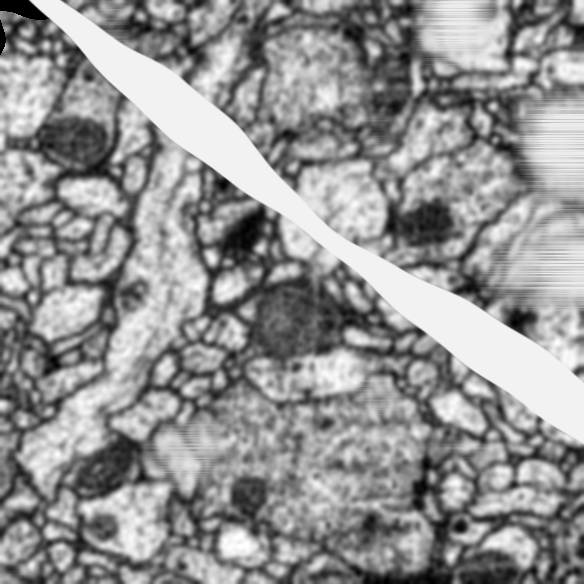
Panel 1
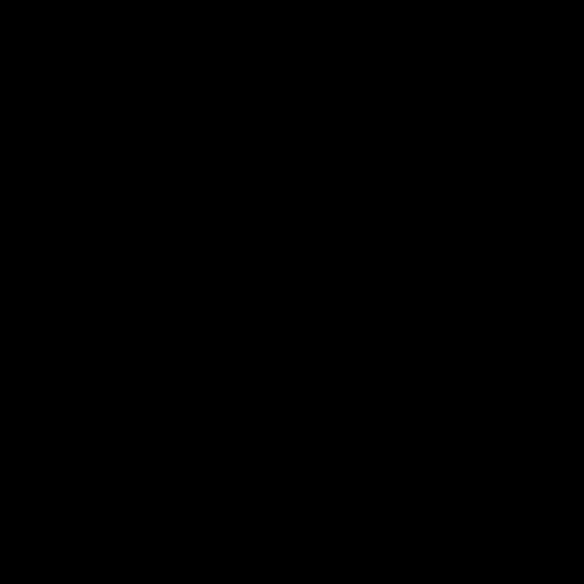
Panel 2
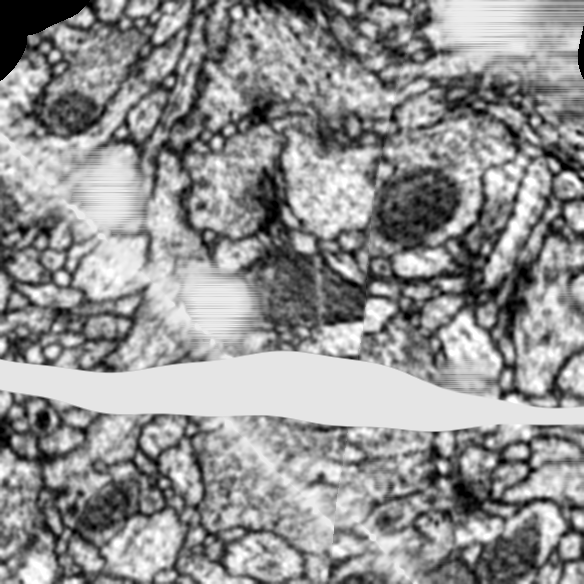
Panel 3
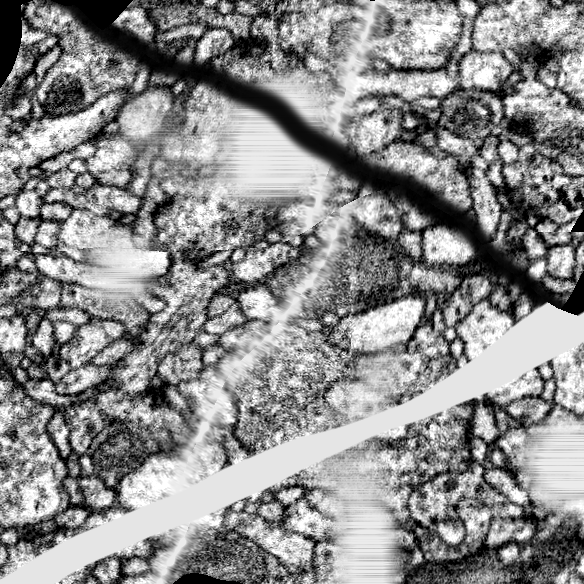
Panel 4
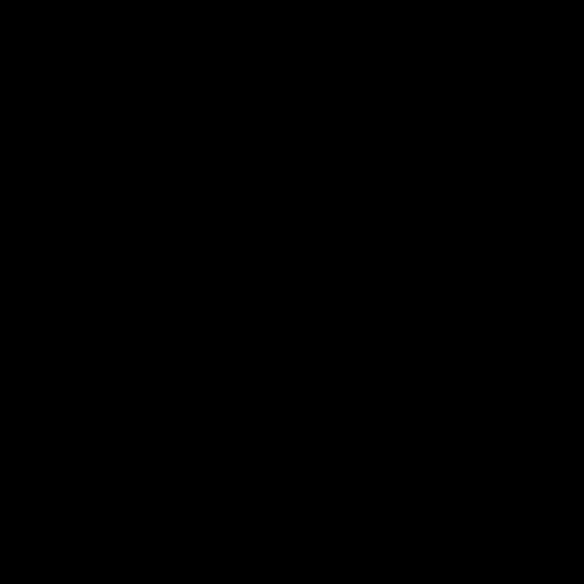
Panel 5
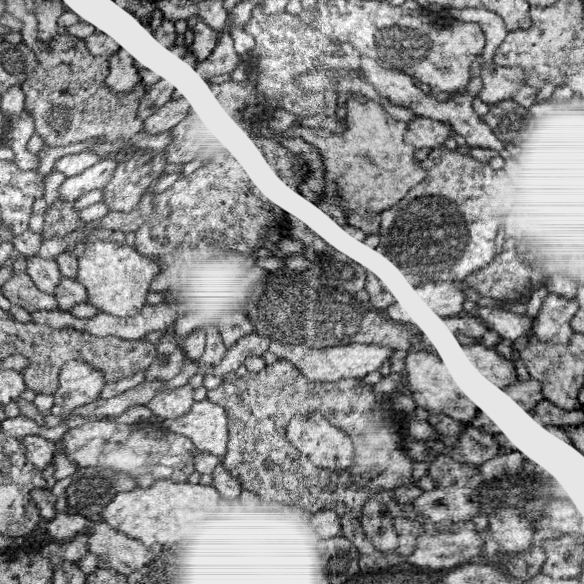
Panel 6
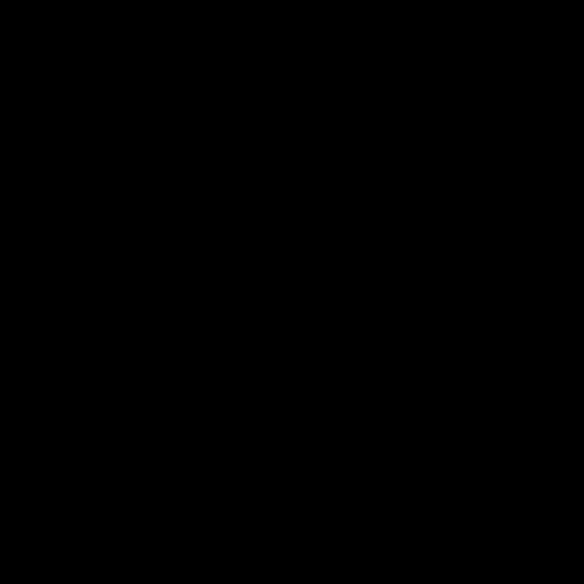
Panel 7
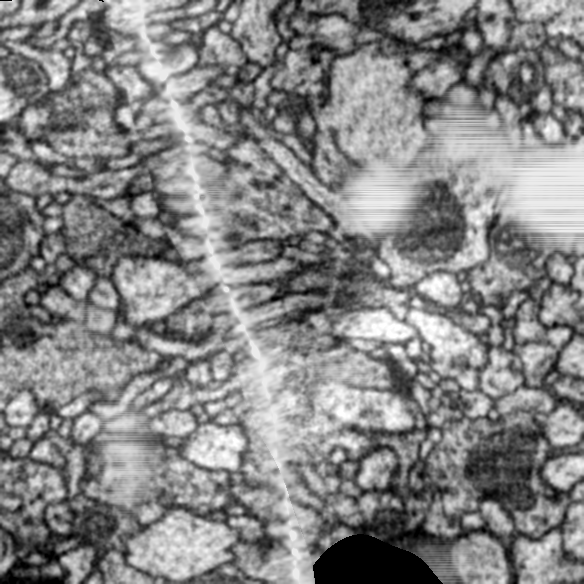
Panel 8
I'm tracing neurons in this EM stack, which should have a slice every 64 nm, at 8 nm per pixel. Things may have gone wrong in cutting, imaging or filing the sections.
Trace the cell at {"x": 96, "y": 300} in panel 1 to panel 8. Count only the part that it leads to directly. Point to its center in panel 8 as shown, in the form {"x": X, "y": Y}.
{"x": 150, "y": 291}

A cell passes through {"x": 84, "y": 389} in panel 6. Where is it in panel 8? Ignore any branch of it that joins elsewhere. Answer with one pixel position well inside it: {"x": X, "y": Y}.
{"x": 85, "y": 427}

